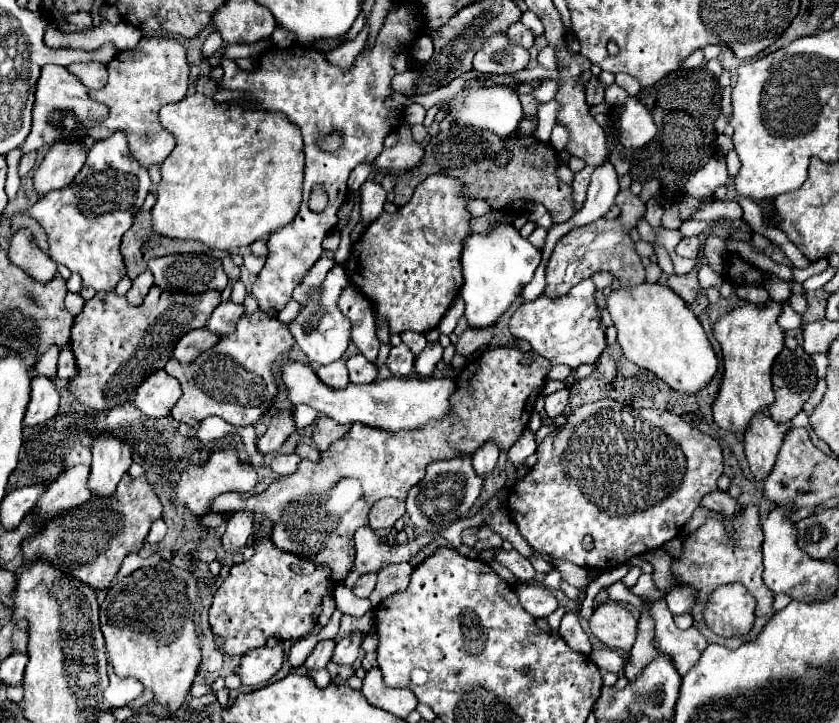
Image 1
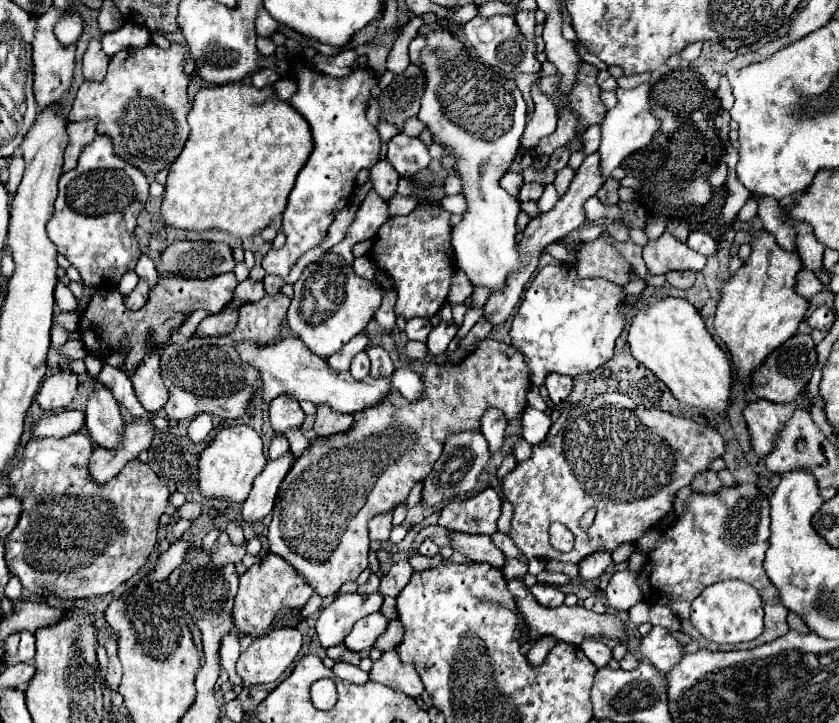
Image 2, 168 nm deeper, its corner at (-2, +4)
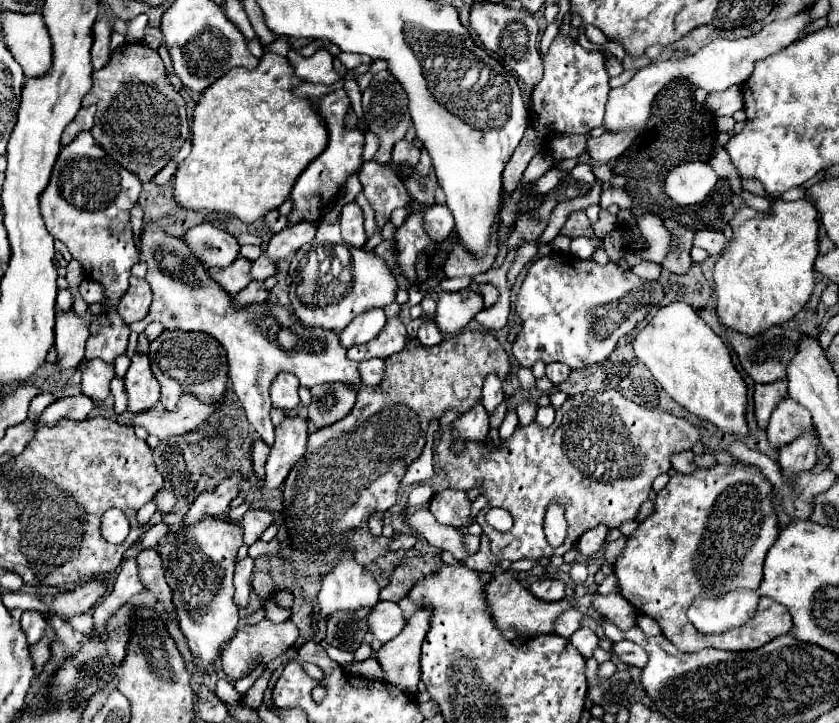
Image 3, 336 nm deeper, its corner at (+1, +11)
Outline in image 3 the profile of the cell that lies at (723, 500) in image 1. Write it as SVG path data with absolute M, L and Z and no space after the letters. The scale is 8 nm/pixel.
M692 451L680 453L680 455L672 457L672 467L676 469L676 473L686 473L686 475L688 475L688 473L694 473L694 471L698 469L694 457L696 457L696 455L694 455Z

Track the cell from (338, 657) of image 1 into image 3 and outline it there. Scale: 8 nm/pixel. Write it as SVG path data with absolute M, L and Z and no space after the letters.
M378 601L372 613L366 619L368 631L382 643L390 641L400 633L400 629L406 625L406 619L396 603L388 601Z

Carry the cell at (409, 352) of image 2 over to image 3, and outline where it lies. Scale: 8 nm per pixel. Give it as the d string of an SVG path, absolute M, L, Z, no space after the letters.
M434 321L420 325L420 329L418 329L418 341L422 345L426 345L426 347L432 347L432 345L436 345L436 343L442 341L442 333L436 329Z

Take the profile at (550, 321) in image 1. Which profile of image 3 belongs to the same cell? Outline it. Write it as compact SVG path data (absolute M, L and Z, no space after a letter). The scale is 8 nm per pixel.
M550 253L532 263L520 293L516 297L516 315L520 319L520 331L512 343L512 353L520 367L532 367L542 361L566 363L572 369L588 367L610 357L616 341L630 333L638 321L648 315L650 307L656 307L664 297L662 287L656 281L642 281L632 271L626 273L614 263L598 265L592 259L578 259L564 253Z

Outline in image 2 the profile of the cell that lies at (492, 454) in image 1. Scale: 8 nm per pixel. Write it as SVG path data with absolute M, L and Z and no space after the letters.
M489 408L489 410L483 414L481 432L483 432L483 436L487 438L491 452L495 452L495 450L501 448L505 426L507 426L507 420L505 420L503 412L499 412L499 408Z

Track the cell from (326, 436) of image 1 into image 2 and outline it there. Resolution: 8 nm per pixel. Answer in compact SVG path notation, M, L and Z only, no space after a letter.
M317 404L317 418L315 418L315 434L317 436L331 436L339 432L347 432L353 424L353 414L341 414L333 408L327 408L327 404Z

